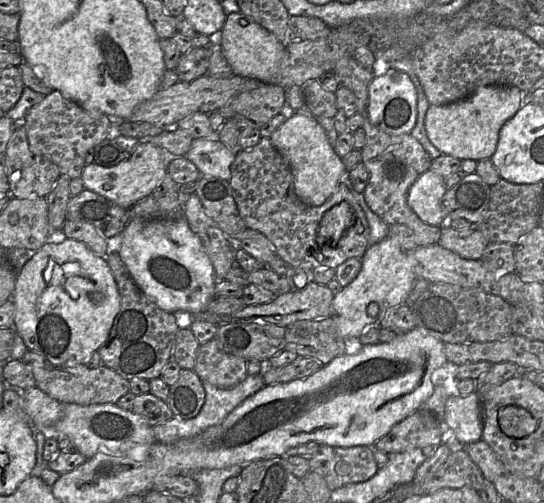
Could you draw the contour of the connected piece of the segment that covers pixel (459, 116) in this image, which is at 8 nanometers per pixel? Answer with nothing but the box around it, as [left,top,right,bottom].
[425,86,525,160]

